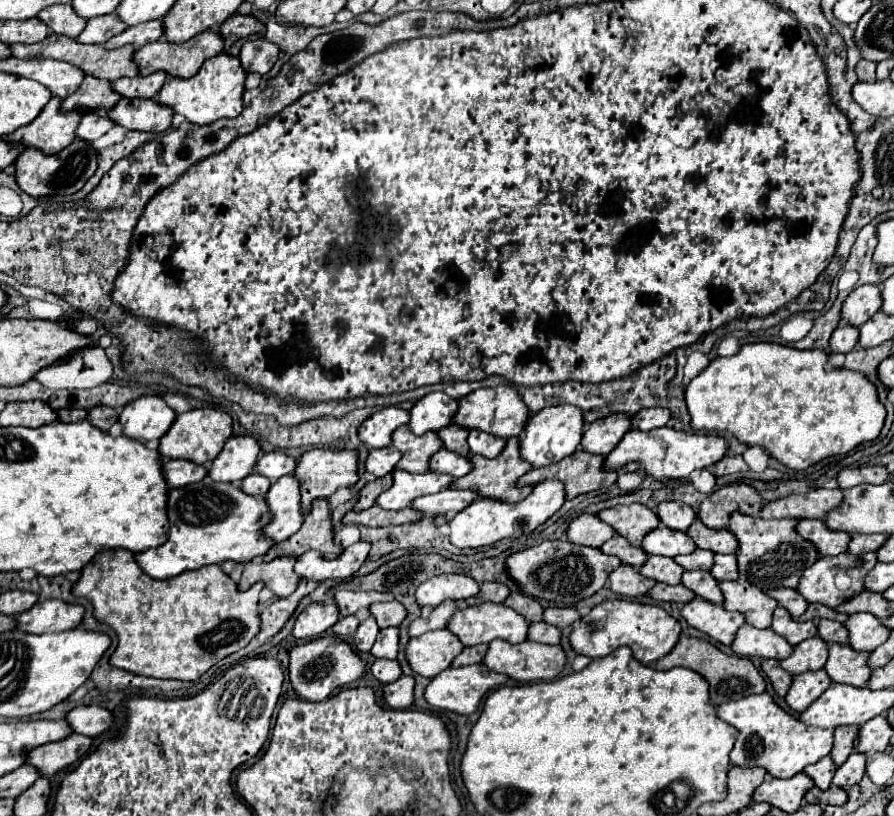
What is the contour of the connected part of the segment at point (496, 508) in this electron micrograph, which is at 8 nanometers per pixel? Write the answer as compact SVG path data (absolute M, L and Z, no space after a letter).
M547 479L539 483L529 497L525 497L519 503L505 503L489 497L475 499L467 509L459 511L451 519L451 543L457 547L483 547L491 545L495 541L501 541L505 537L521 537L527 533L533 533L539 525L543 525L551 515L555 515L561 505L565 503L563 483L555 479Z

